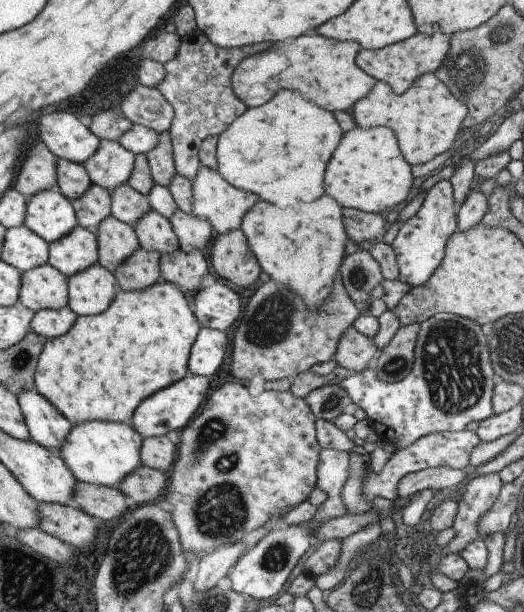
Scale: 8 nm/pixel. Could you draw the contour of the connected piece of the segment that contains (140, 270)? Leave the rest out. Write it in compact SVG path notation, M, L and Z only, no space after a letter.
M136 249L112 274L120 291L142 291L158 283L160 278L158 253Z

